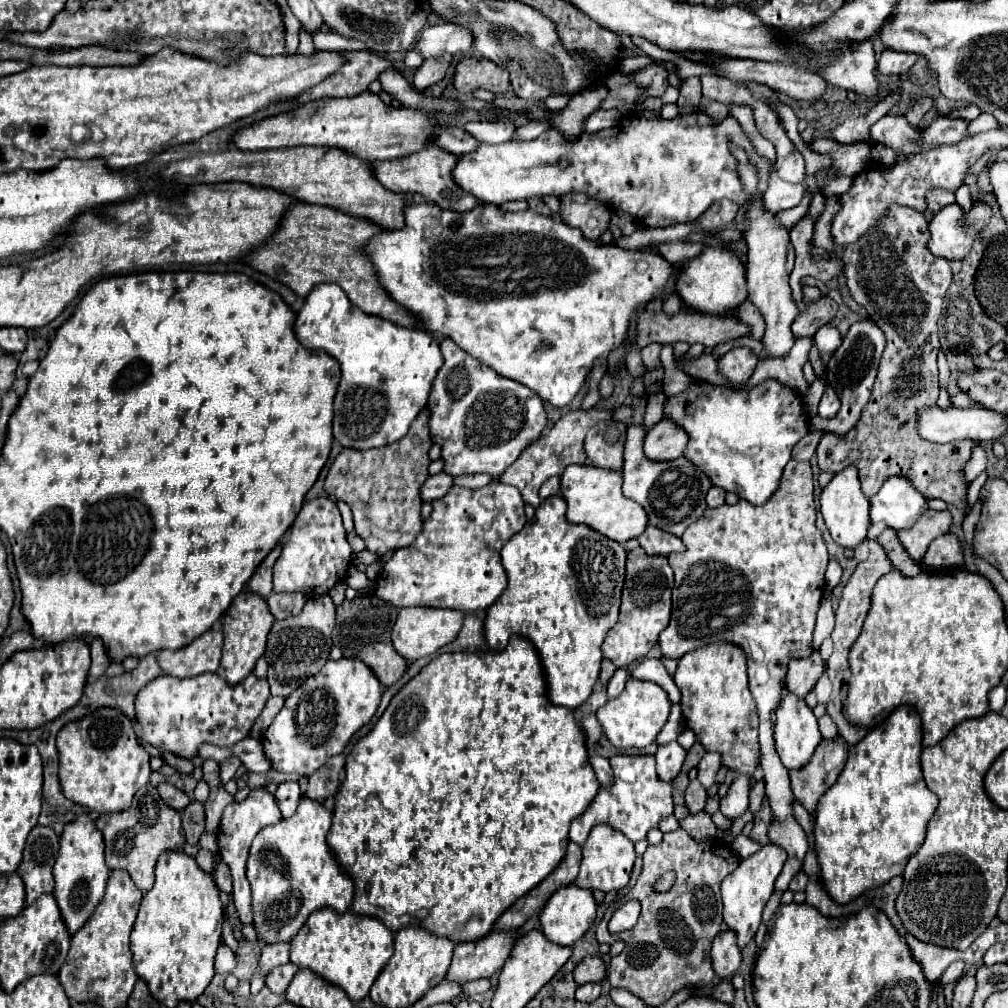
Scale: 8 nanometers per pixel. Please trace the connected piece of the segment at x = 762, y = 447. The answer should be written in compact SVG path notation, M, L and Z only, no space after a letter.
M694 380L684 392L668 396L664 402L664 418L672 420L688 434L684 458L700 468L712 482L726 492L748 500L754 506L762 506L778 488L782 470L790 462L792 448L808 434L808 422L804 412L804 400L792 388L778 380L764 380L748 392L734 392L724 386L714 386L704 380Z

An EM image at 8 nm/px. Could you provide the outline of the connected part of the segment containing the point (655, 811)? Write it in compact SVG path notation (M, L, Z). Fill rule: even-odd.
M616 754L610 758L610 766L614 772L614 782L610 788L600 786L592 804L572 820L570 824L570 840L576 844L584 844L588 832L598 824L610 824L612 828L620 830L632 842L638 842L646 836L650 828L658 828L660 820L670 816L674 810L672 804L672 788L674 784L666 784L658 780L654 772L654 756L648 754Z

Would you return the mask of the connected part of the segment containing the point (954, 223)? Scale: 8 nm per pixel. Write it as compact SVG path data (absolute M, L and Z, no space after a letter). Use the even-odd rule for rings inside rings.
M956 204L942 208L930 220L928 250L946 260L964 260L990 216L992 210L986 204L974 204L968 214L964 214Z

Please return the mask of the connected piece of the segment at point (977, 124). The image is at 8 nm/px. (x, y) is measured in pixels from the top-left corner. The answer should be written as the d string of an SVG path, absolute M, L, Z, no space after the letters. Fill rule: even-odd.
M980 114L976 120L972 120L972 122L970 122L966 138L974 136L974 134L980 134L980 132L988 132L988 130L994 130L994 128L998 128L998 122L994 120L994 116L990 116L990 114Z

